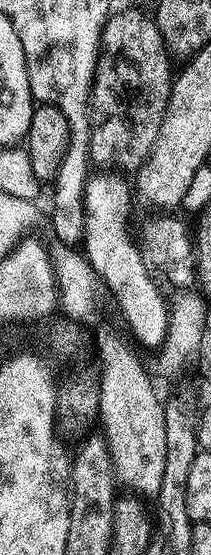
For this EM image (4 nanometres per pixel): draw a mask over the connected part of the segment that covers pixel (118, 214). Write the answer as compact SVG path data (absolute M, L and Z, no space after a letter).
M90 178L86 182L86 235L84 239L85 259L93 268L93 275L106 283L108 291L114 295L114 300L118 303L118 308L122 311L122 316L126 319L128 327L134 331L134 336L142 344L161 345L168 335L170 326L170 311L167 297L162 297L162 292L158 289L158 284L151 271L146 268L139 252L139 245L135 239L130 238L130 228L126 223L130 220L130 190L121 184L121 179L95 180Z

